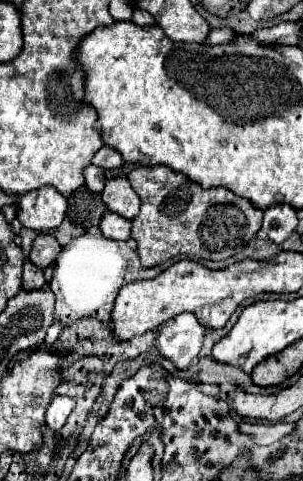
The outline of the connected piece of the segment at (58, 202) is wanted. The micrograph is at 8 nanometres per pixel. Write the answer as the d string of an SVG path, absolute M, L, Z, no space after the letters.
M41 187L21 197L17 207L17 219L33 231L57 229L65 219L67 199L53 187Z

